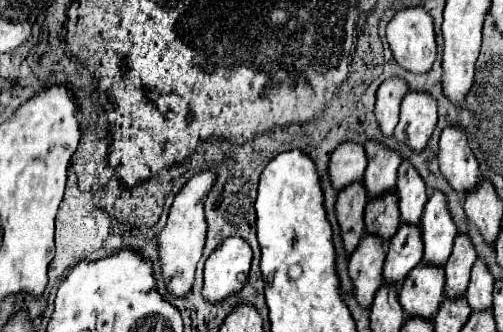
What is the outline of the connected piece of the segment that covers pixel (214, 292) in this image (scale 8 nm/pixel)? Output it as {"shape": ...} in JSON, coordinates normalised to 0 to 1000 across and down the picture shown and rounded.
{"shape":[[[449,714],[410,780],[406,901],[429,913],[477,877],[493,840],[501,744],[481,714]]]}

